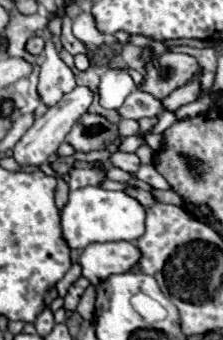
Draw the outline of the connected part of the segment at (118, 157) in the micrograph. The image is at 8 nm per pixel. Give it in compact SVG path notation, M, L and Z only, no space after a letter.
M117 150L117 152L111 154L109 160L111 160L113 166L117 166L117 168L121 168L125 172L131 172L131 174L135 174L137 168L139 168L139 158L135 154L129 154L129 152Z

